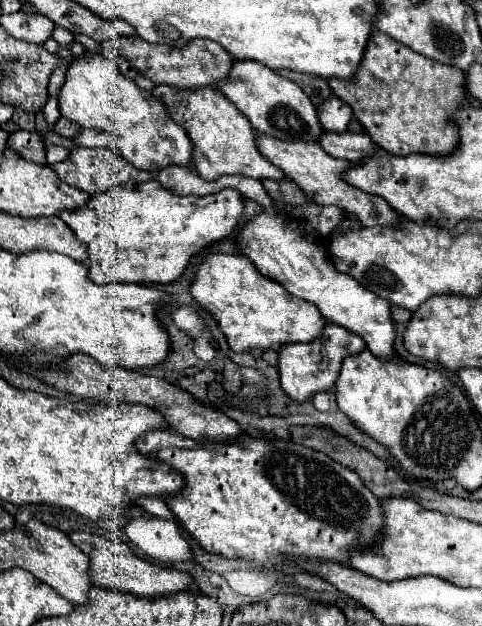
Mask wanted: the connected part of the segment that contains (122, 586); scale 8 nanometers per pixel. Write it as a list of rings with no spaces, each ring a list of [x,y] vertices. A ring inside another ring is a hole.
[[[70,533],[68,535],[74,545],[78,545],[84,553],[90,555],[90,579],[96,587],[108,587],[116,591],[130,593],[134,597],[164,597],[180,591],[188,591],[194,579],[188,573],[158,567],[150,561],[140,559],[132,553],[132,549],[124,541],[112,541],[108,537],[98,537],[92,533]]]

